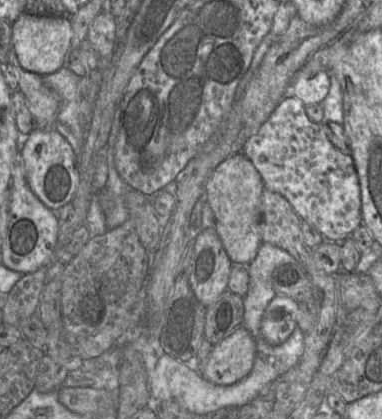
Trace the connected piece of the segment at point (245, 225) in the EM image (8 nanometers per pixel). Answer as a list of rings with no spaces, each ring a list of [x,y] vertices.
[[[242,152],[222,163],[212,173],[207,186],[207,201],[214,213],[215,229],[233,264],[248,266],[256,258],[262,242],[262,178]]]

